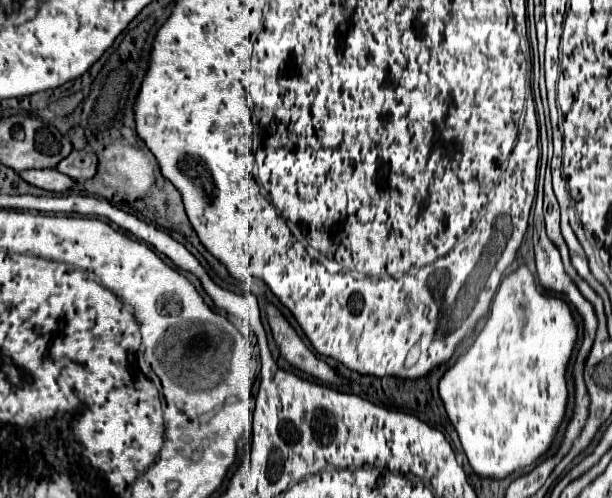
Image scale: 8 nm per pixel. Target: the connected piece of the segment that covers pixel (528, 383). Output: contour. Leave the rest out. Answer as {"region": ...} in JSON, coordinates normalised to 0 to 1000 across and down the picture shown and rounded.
{"region":[[[850,534],[820,562],[788,663],[761,695],[758,711],[748,715],[742,735],[732,739],[716,779],[732,839],[742,851],[778,952],[794,960],[824,960],[846,940],[869,936],[879,916],[895,904],[925,823],[925,735],[931,715],[931,731],[936,727],[941,667],[941,647],[928,610],[915,598],[886,590],[859,534]]]}

